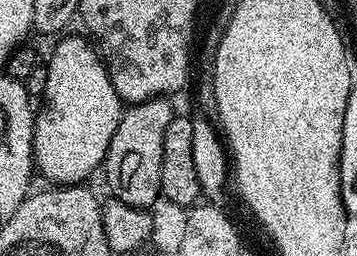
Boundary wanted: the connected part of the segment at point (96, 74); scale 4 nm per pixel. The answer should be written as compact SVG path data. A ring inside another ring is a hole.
M64 35L59 38L60 41L52 49L52 54L49 55L48 61L46 60L46 79L44 80L44 96L42 98L42 104L39 106L38 112L36 113L36 126L34 127L34 133L32 135L32 159L35 168L44 177L49 177L49 182L55 183L56 185L71 185L73 183L83 182L84 177L88 177L92 172L101 168L106 151L110 147L110 139L114 139L114 131L118 131L118 123L120 122L120 114L122 112L122 102L119 95L114 91L112 86L112 80L108 78L108 71L105 62L98 56L97 50L93 48L87 40L83 41L80 37L68 37Z

